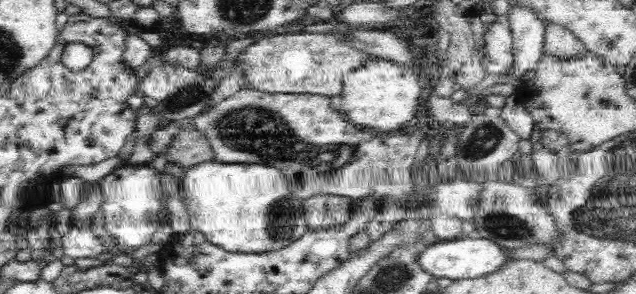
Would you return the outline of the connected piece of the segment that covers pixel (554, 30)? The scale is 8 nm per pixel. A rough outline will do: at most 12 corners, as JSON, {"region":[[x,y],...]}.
{"region":[[546,22],[544,53],[576,57],[583,42],[561,24]]}

